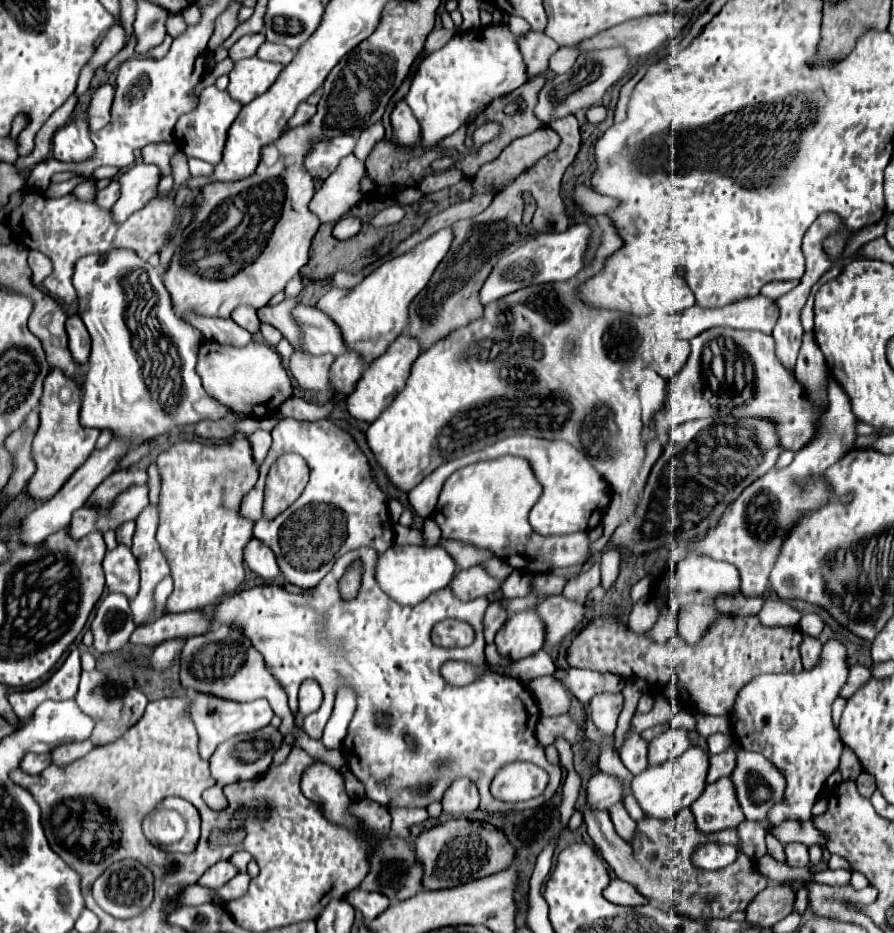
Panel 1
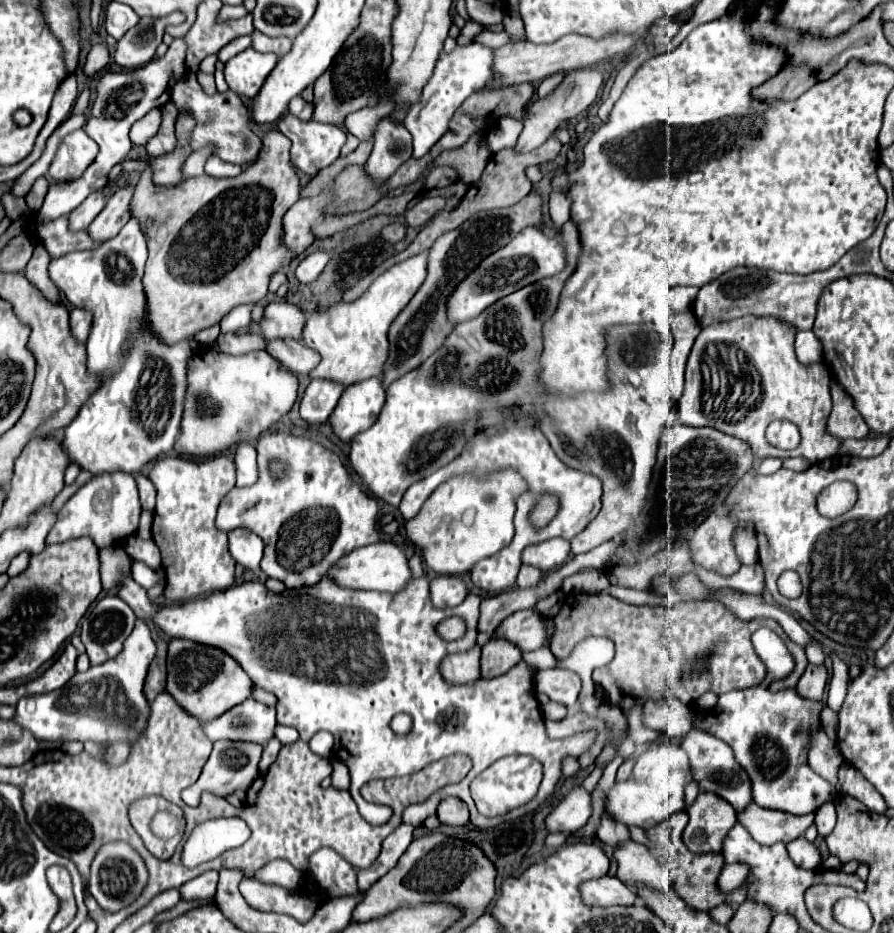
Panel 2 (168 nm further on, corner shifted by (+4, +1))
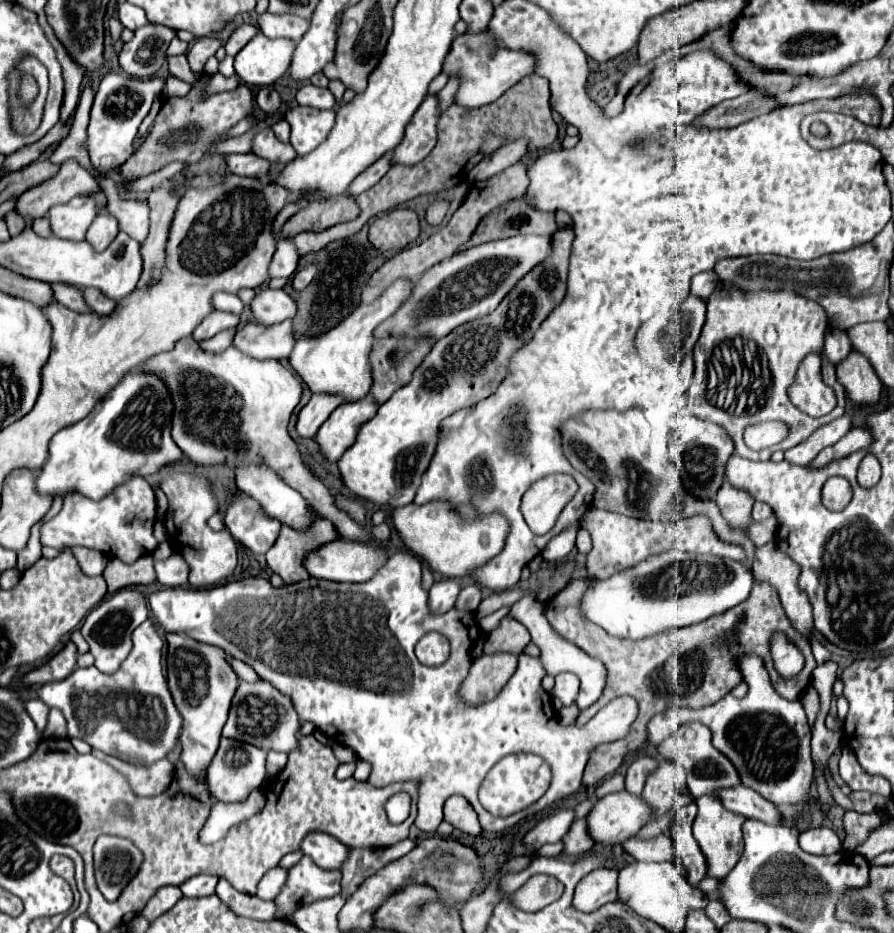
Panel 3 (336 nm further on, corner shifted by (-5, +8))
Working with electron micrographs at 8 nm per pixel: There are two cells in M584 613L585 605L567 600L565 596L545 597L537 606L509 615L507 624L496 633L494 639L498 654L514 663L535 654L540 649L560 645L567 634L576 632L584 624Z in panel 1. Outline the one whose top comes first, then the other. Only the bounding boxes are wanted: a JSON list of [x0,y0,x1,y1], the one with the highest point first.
[[535,595,585,648],[496,607,544,663]]

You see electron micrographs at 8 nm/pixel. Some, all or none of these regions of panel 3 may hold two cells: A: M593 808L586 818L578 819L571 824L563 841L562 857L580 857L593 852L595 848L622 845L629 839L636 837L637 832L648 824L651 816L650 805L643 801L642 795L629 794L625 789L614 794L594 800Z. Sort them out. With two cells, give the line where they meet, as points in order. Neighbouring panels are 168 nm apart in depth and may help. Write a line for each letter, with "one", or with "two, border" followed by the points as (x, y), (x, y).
A: two, border (586, 818), (585, 823), (588, 837), (595, 847)

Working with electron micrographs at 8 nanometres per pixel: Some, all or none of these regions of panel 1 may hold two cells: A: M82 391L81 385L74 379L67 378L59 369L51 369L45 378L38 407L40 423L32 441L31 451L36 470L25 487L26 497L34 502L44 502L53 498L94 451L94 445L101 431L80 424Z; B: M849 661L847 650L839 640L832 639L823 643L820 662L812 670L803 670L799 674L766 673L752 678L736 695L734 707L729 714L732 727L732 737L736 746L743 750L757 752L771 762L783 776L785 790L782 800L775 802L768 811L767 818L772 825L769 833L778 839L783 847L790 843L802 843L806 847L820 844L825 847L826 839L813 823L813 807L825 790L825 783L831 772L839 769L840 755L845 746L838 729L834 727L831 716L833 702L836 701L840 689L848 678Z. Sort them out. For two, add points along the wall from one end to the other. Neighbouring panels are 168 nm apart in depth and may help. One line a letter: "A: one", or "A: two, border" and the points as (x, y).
A: one
B: two, border (812, 819), (784, 818), (781, 821), (772, 823)

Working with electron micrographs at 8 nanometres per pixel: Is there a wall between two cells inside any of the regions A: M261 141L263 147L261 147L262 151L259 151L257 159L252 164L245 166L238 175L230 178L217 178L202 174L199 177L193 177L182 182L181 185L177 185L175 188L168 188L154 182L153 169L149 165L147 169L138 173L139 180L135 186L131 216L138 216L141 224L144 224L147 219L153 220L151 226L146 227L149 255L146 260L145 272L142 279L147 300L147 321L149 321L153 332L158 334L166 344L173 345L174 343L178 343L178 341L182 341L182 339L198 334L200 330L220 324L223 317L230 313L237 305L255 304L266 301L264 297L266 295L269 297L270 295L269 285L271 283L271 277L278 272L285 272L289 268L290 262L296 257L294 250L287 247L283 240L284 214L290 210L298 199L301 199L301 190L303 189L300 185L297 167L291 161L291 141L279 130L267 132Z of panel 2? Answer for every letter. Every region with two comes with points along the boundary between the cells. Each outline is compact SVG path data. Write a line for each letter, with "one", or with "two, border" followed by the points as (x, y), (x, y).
A: one

